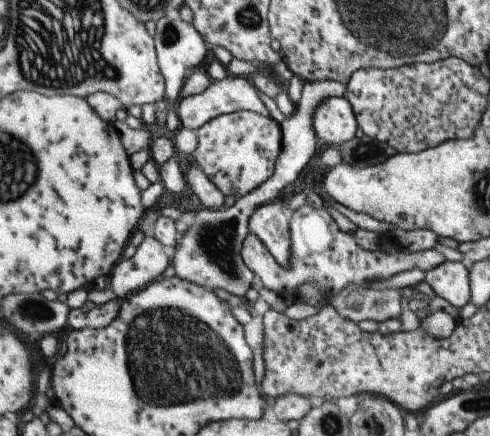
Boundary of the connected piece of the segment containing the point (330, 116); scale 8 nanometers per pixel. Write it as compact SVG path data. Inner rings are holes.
M333 96L321 102L313 114L313 126L318 137L333 147L355 138L360 127L356 111L345 96Z

